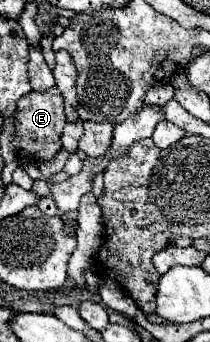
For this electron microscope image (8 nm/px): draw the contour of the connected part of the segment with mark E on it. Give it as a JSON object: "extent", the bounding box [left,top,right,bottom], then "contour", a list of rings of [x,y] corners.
{"extent":[16,88,66,162],"contour":[[[50,88],[46,92],[34,92],[32,96],[26,96],[20,100],[20,110],[16,116],[16,154],[20,154],[22,158],[28,158],[32,162],[38,160],[50,160],[58,150],[60,150],[60,134],[62,128],[66,124],[66,116],[64,116],[64,108],[62,108],[62,96],[58,92],[58,88]]]}

